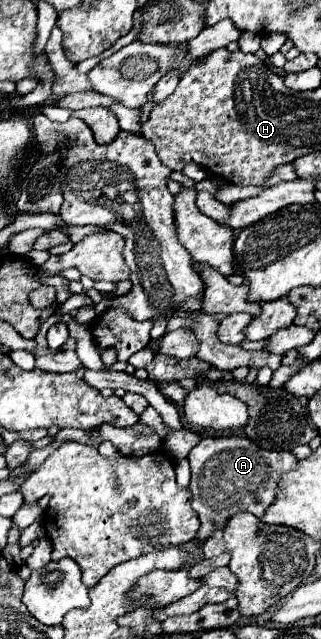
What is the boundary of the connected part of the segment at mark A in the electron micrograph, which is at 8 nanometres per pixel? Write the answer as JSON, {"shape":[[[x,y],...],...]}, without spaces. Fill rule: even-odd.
{"shape":[[[203,437],[189,455],[191,465],[191,507],[197,513],[201,527],[197,533],[199,543],[209,537],[213,529],[225,525],[225,517],[249,511],[261,517],[277,497],[279,481],[287,471],[297,467],[297,457],[291,451],[261,449],[249,437]]]}

